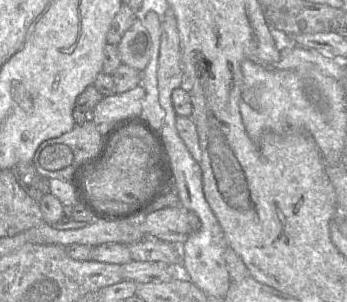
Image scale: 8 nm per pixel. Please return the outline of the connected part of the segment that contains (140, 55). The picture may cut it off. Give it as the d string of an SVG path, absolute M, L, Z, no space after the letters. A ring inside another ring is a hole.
M138 18L117 45L122 64L139 72L147 67L152 54L152 40L144 22Z

